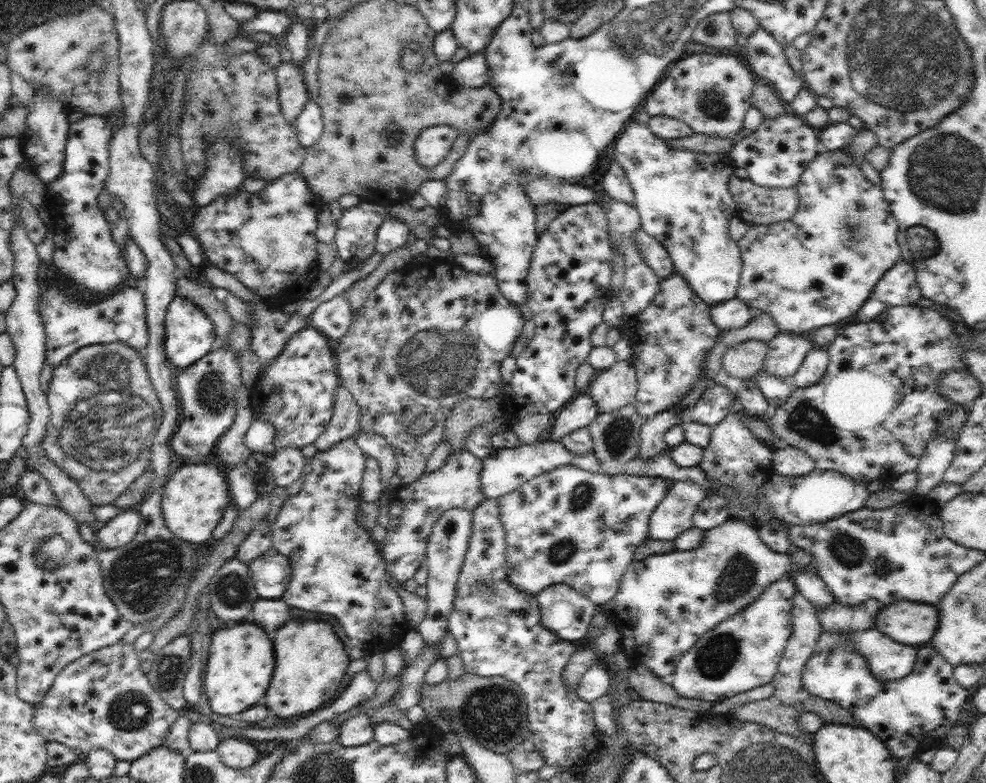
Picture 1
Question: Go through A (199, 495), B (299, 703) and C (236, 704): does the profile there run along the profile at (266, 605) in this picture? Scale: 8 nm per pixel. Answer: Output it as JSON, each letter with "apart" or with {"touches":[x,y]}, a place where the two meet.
{"A":"apart","B":{"touches":[280,627]},"C":{"touches":[262,628]}}

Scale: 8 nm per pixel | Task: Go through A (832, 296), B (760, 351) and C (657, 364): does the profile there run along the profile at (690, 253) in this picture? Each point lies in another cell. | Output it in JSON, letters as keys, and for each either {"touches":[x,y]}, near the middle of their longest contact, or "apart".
{"A":{"touches":[740,268]},"B":"apart","C":{"touches":[692,289]}}

